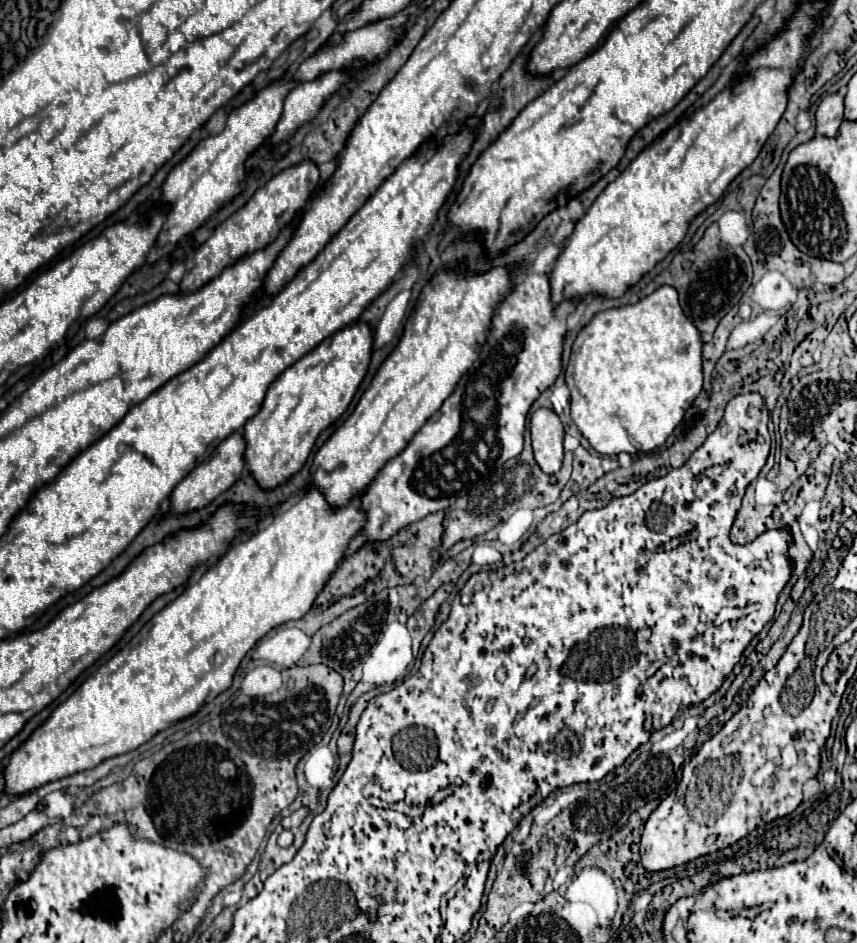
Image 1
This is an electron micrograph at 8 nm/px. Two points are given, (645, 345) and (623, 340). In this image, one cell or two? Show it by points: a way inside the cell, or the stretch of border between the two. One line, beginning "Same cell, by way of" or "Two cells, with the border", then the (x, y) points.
Same cell, by way of (632, 351)

